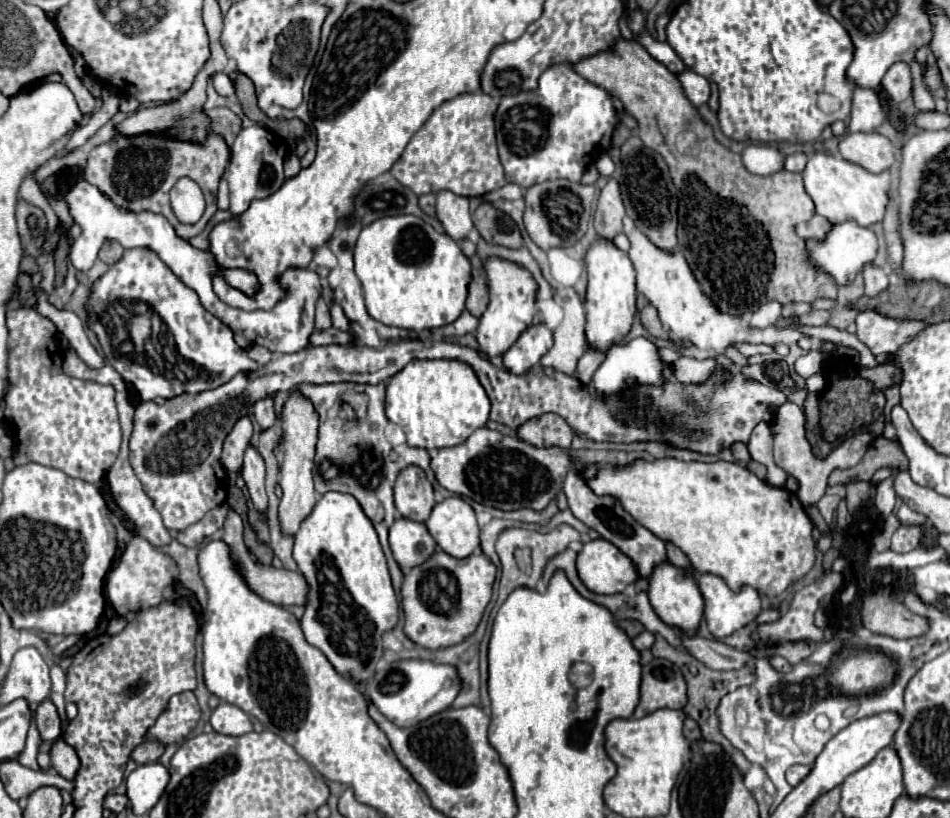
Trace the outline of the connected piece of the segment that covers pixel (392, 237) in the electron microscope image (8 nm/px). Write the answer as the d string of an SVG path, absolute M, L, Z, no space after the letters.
M392 215L366 225L360 231L360 237L354 247L354 263L356 277L360 279L364 289L366 309L376 321L384 325L426 331L456 321L458 315L464 311L470 283L470 261L468 257L464 257L456 241L452 241L448 235L434 231L434 227L424 223L420 217Z

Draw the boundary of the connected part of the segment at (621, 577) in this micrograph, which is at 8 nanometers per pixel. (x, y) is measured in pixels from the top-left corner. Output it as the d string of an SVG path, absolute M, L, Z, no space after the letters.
M594 539L584 543L578 553L578 575L582 583L600 595L622 593L630 583L638 579L634 563L610 541Z

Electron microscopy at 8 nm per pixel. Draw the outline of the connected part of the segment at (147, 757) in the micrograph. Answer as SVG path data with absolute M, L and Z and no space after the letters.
M144 741L144 743L140 743L140 745L132 751L130 759L136 761L138 765L142 765L142 763L152 763L152 761L158 761L158 757L162 755L162 751L164 751L164 745L162 745L162 743L158 743L158 741Z

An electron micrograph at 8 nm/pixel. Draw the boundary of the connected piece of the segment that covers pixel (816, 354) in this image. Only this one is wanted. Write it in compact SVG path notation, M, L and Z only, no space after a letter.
M808 351L808 353L802 355L802 357L796 361L796 365L794 365L796 373L798 373L800 377L804 377L804 379L812 377L814 373L818 373L820 367L822 367L822 353L820 353L820 351Z

